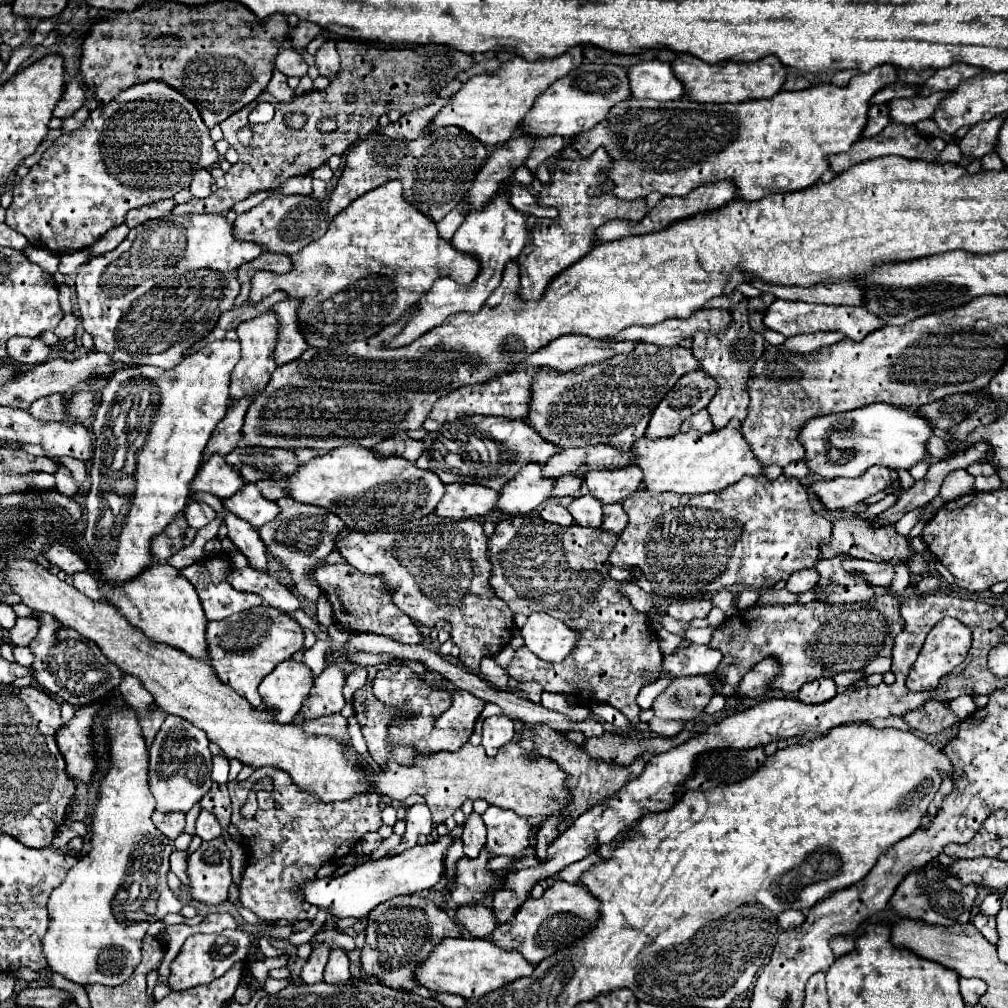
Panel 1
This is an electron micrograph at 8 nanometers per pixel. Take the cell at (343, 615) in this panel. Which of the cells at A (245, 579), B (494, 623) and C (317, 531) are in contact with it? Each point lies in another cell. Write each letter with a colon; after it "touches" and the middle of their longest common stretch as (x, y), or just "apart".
A: apart
B: touches (390, 595)
C: touches (314, 579)

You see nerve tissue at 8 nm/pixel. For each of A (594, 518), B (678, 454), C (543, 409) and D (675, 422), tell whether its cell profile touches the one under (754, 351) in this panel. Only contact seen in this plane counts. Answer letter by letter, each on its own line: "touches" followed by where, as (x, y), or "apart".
A: apart
B: touches (728, 423)
C: touches (696, 357)
D: touches (715, 383)

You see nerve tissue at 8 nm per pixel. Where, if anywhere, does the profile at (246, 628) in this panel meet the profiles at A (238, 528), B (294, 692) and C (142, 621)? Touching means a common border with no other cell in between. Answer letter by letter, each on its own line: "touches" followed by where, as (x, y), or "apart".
A: apart
B: touches (268, 674)
C: touches (207, 641)

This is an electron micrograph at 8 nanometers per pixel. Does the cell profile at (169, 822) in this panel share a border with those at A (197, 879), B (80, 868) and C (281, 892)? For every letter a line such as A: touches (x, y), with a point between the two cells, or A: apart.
A: apart
B: touches (157, 828)
C: apart

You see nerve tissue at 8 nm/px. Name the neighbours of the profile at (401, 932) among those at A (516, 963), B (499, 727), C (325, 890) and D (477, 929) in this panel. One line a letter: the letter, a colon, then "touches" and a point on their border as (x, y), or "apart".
A: touches (429, 954)
B: apart
C: touches (391, 898)
D: touches (456, 921)

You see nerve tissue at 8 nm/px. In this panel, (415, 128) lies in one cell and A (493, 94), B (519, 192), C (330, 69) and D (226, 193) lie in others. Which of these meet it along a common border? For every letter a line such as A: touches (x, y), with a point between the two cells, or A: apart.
A: touches (438, 113)
B: apart
C: apart
D: touches (421, 108)

